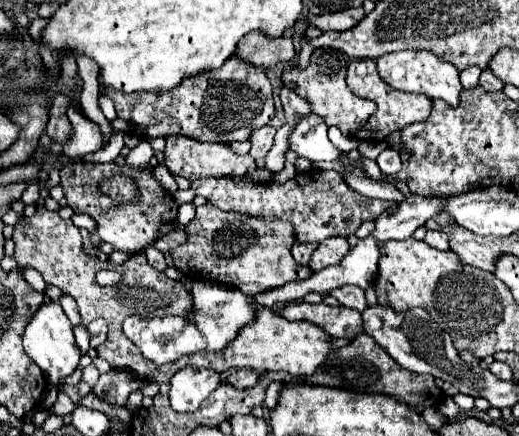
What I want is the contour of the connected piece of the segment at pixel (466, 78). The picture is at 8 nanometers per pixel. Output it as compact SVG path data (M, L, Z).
M477 66L469 67L460 73L460 82L466 89L471 89L478 85L479 76L482 70Z

